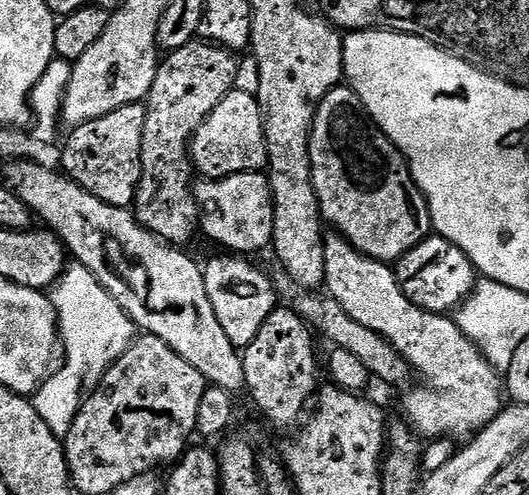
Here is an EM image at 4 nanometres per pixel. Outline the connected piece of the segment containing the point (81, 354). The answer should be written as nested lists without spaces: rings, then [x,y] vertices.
[[[71,264],[63,271],[59,281],[50,291],[51,303],[55,305],[55,311],[59,317],[59,336],[61,339],[61,365],[48,377],[47,381],[35,391],[33,401],[41,420],[49,424],[53,433],[66,436],[71,427],[71,421],[75,413],[81,408],[83,399],[96,390],[99,381],[105,376],[105,372],[117,359],[131,347],[131,343],[137,337],[137,327],[133,319],[123,311],[121,304],[109,296],[109,292],[95,279],[93,272],[78,264]]]

